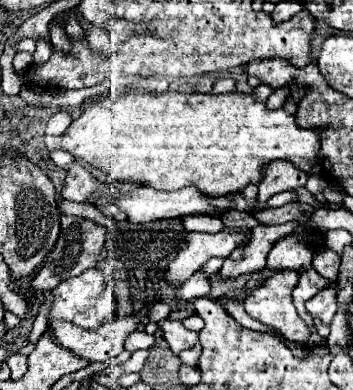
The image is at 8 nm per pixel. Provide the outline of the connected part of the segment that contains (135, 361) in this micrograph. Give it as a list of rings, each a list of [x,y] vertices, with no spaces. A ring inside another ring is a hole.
[[[149,349],[138,350],[132,354],[132,356],[122,364],[129,364],[129,373],[139,372],[146,362]]]

